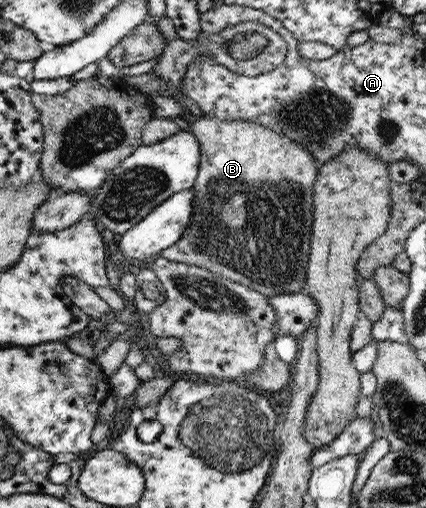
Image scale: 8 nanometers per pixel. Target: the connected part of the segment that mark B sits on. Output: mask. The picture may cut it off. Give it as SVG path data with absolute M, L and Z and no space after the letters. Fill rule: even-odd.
M198 116L192 119L190 131L196 136L201 144L200 173L197 175L196 183L191 187L196 192L194 197L193 219L189 228L185 229L184 235L178 243L171 245L161 253L162 257L169 258L170 261L184 263L186 265L196 265L210 270L212 273L225 277L230 281L236 281L240 285L249 286L260 293L265 293L270 298L284 293L300 292L306 285L308 279L309 253L312 251L312 225L314 209L314 184L317 181L318 167L315 159L309 154L308 149L303 145L292 142L284 135L276 134L256 122L246 122L240 120L218 120L218 118L202 118Z

